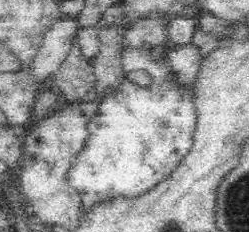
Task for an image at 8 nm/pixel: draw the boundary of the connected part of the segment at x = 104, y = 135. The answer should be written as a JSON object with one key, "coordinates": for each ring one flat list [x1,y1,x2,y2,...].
{"coordinates":[[147,49,128,51,120,61,123,61,123,71,145,71,151,81,139,85,137,81,125,80,125,94,104,98,103,109,86,122,90,138,78,157,79,162,68,171,68,182,81,193,87,206,117,193,135,195,147,191,167,177,177,159,191,147,191,131,196,117,191,107,191,89,185,99,174,99,177,94,163,84,167,74,158,65,161,63,160,53,157,51,155,61,149,61,145,53]]}

